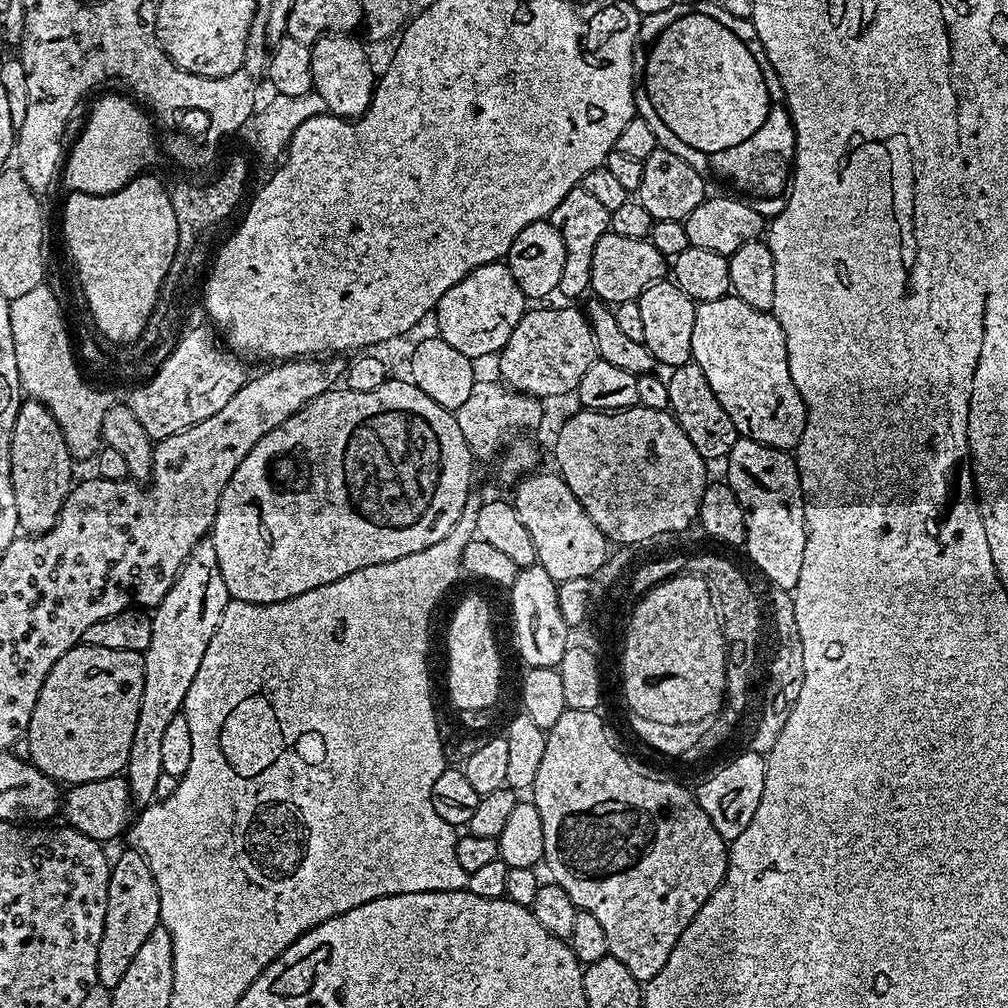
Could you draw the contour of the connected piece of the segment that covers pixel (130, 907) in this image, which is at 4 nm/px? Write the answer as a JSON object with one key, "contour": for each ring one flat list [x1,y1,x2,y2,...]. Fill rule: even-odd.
{"contour":[[129,850,113,859,108,873,106,894,106,922,102,926,102,942,98,942,98,970,96,983,102,989,111,990,122,982,134,954,150,938,150,930,161,927,160,899,154,874,141,852]]}

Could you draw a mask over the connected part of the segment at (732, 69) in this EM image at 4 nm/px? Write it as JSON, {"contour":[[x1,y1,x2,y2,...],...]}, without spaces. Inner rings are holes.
{"contour":[[692,12,689,16,678,17,657,38,648,56,648,65,645,68,643,65,642,72,648,75,646,87,662,122,667,122,674,129,674,134,679,134,690,146,694,146,694,150,712,152,712,140,716,140,716,112,720,112,720,124,724,124,724,116,732,112,732,124,736,124,736,128,732,128,732,132,728,132,728,128,720,128,720,140,736,141,753,135,769,113,769,83,764,82,760,88,759,115,750,120,750,80,762,79,764,72,751,50,722,21,704,12]]}

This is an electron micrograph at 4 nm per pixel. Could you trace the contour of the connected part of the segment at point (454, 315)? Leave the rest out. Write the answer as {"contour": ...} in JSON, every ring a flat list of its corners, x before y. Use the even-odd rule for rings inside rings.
{"contour":[[507,263,487,264,478,266,466,274,462,282,450,286,450,290,442,294,434,313,435,331,444,343,454,346,458,354,466,354,469,361,476,362,483,356,495,357,504,349,525,311,526,297,518,282,514,282,514,274,510,274]]}

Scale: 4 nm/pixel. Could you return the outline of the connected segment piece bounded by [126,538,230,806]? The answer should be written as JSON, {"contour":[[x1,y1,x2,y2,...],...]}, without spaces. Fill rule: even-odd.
{"contour":[[211,538,199,540,194,550,190,550,170,590,166,590,166,598,162,598,162,602,157,604,151,613,150,646,142,653,144,658,142,698,138,710,138,722,134,726,134,742,130,742,126,769,126,779,133,805,147,806,157,799,156,791,159,790,160,780,162,781,164,776,162,737,171,719,181,715,186,694,190,690,190,682,194,682,194,674,198,674,198,666,202,666,206,646,210,646,210,638,214,638,214,630,218,630,218,622,222,622,222,614,226,610,229,599,226,582,222,582,222,570,218,570,218,550,214,550,214,542]]}

